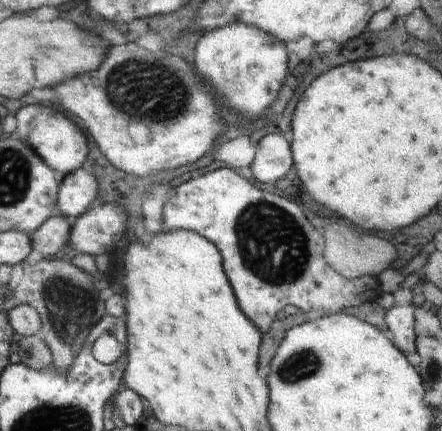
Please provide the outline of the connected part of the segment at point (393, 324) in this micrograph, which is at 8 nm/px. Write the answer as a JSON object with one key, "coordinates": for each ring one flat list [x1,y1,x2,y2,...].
{"coordinates":[[396,305,386,311,386,325,392,331,392,343,402,353,416,353,415,319,412,305]]}

